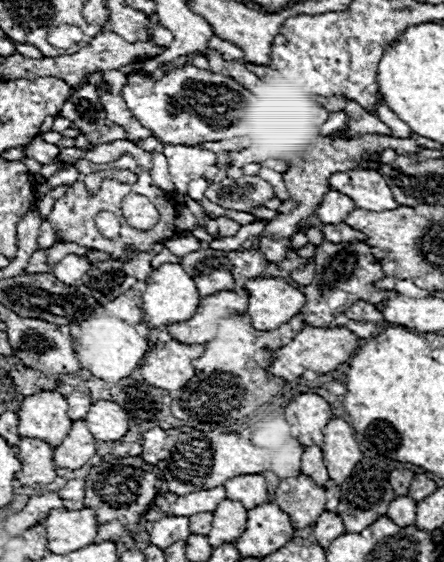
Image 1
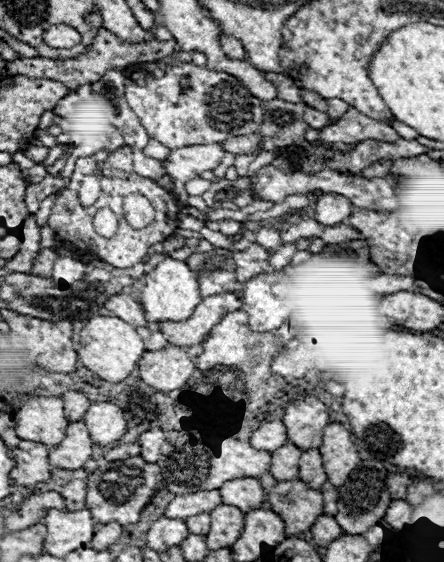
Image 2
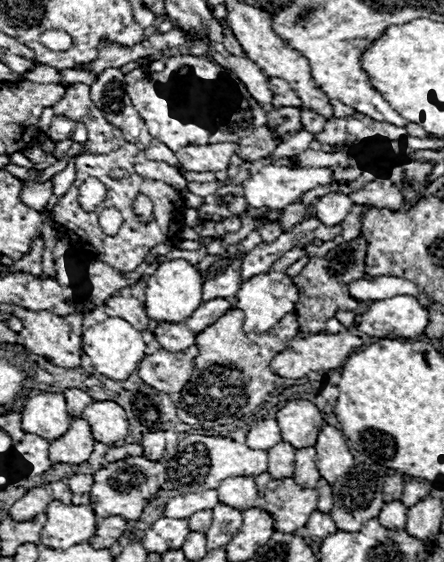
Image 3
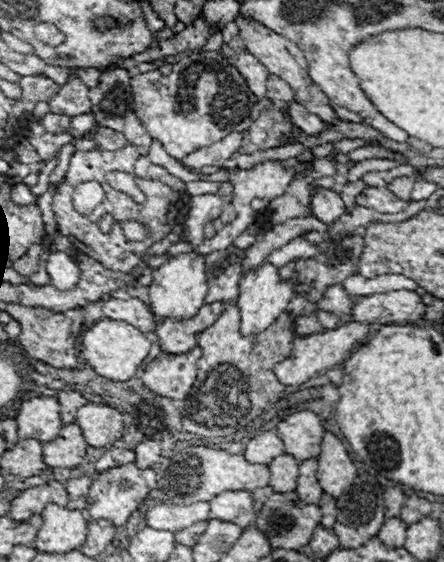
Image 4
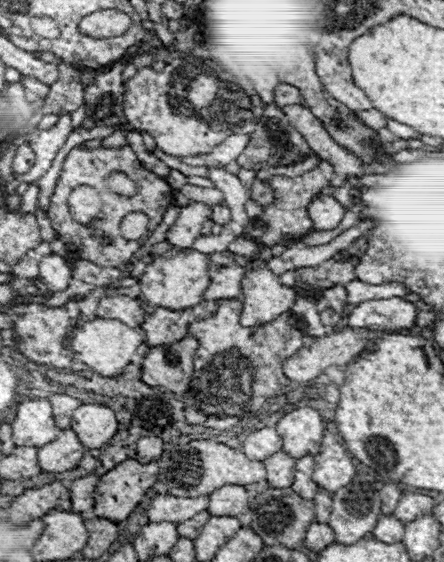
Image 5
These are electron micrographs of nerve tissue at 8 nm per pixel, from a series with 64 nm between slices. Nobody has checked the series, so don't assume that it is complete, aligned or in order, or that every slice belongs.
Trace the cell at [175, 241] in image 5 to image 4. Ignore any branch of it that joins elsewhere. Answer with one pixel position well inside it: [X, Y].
[202, 211]

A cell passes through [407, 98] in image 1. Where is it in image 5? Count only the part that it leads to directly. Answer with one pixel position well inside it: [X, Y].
[421, 75]

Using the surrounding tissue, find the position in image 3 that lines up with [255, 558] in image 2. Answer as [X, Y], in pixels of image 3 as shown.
[255, 552]

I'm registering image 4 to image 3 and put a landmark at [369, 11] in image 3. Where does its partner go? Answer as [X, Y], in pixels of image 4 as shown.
[367, 17]

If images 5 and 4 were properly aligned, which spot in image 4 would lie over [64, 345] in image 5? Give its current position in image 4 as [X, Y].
[69, 344]

